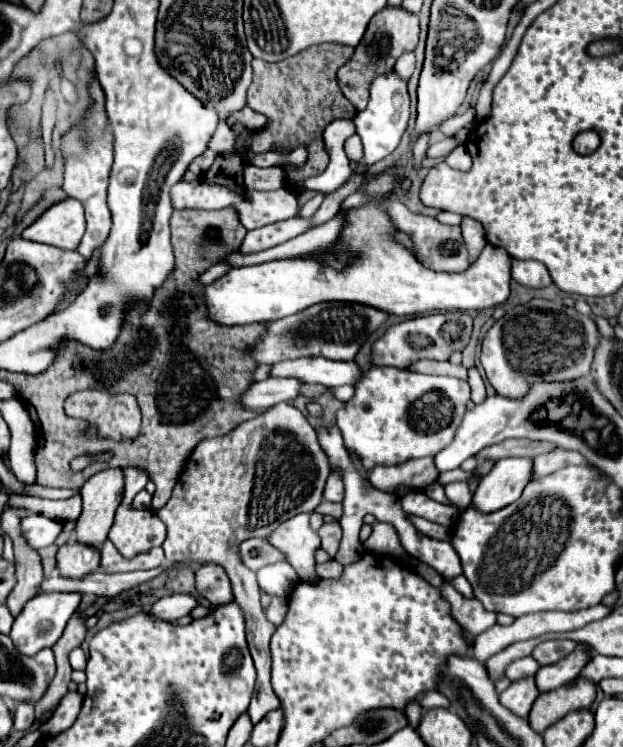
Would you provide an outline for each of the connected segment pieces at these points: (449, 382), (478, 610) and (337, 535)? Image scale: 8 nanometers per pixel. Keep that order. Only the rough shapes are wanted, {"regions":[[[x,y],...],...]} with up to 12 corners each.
{"regions":[[[371,367],[337,413],[367,471],[433,457],[465,379]],[[449,585],[441,593],[453,617],[473,637],[495,625],[481,601],[465,599]],[[337,521],[319,529],[321,547],[335,559],[341,543],[341,527]]]}

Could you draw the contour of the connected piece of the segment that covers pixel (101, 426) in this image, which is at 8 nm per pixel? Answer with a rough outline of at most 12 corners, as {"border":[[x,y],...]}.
{"border":[[93,389],[65,399],[65,413],[105,439],[139,435],[141,411],[129,393]]}

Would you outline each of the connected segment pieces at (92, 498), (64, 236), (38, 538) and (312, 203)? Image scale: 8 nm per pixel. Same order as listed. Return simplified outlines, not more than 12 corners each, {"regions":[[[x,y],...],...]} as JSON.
{"regions":[[[123,471],[81,487],[75,541],[101,547],[123,497]],[[61,199],[21,237],[75,249],[85,233],[83,205]],[[29,513],[21,529],[33,549],[51,545],[63,521]],[[317,193],[309,199],[299,215],[311,217],[319,203],[325,199],[325,193]]]}

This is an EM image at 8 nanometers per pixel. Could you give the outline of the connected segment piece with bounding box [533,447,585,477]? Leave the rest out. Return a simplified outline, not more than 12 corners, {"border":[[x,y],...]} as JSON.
{"border":[[557,449],[533,459],[533,477],[585,463],[581,453]]}

